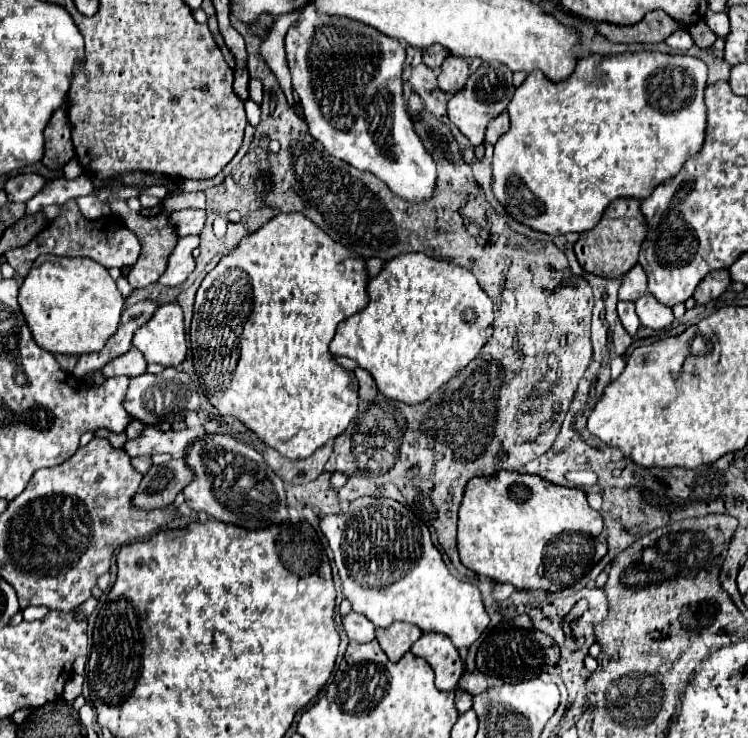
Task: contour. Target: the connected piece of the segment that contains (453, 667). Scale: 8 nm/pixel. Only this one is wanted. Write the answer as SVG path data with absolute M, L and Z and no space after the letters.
M424 633L410 649L414 655L426 659L436 673L436 687L440 691L450 691L456 687L464 673L464 663L458 649L442 633Z

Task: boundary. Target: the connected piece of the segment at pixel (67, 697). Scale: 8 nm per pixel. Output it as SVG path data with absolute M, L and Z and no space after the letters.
M72 674L66 682L62 694L63 699L67 703L71 703L78 695L82 693L85 677L82 675Z

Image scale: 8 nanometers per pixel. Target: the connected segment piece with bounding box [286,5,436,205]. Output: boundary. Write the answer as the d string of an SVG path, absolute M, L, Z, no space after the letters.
M308 5L286 33L292 89L300 97L310 133L324 149L358 171L368 171L410 205L432 199L436 163L416 135L402 103L406 51L400 41L358 21L318 15Z

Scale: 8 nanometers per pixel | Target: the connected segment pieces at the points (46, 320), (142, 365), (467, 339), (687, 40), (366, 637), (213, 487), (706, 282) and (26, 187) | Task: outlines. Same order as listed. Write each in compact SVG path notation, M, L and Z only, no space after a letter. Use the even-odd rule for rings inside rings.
M40 255L20 285L18 305L40 347L54 355L84 355L100 351L112 331L118 329L124 297L108 269L96 261Z
M132 347L124 355L106 363L102 373L104 373L104 377L120 377L120 375L136 377L136 375L146 373L146 359L136 347Z
M404 253L404 255L396 255L394 259L386 261L380 275L372 277L368 281L368 305L364 307L364 311L358 311L356 315L344 319L344 323L340 323L340 327L336 327L336 335L330 343L330 351L332 355L344 355L344 357L350 357L354 359L362 369L366 369L376 385L378 385L378 391L388 397L388 399L396 399L396 401L402 401L402 403L408 403L408 405L414 405L414 403L422 403L424 399L428 399L438 387L442 387L446 381L450 381L458 371L462 371L478 353L480 349L484 347L484 343L490 339L492 335L492 301L490 297L480 289L476 277L466 271L464 267L458 267L458 265L452 265L448 261L440 261L440 259L434 259L434 257L428 257L424 253Z
M684 29L674 31L674 33L672 33L664 43L666 43L666 45L670 45L672 49L682 49L682 51L686 51L686 49L690 49L690 47L694 45L694 41L692 41L690 33L688 33L688 31L684 31Z
M350 611L348 615L344 615L342 625L346 635L358 643L368 643L374 639L374 625L360 613Z
M212 433L200 441L206 443L202 449L198 449L198 445L194 443L192 447L188 447L188 451L184 451L184 461L194 473L192 483L188 483L188 487L184 487L182 491L190 509L204 511L218 521L234 523L246 529L258 529L288 521L282 479L272 469L268 469L264 457L256 449L238 443L226 433ZM208 455L222 455L216 461L216 467L206 465Z
M726 269L708 273L708 275L700 281L700 285L696 287L696 291L694 291L696 303L708 303L708 301L720 297L730 283L732 283L732 279L730 279L730 275L728 275Z
M20 173L16 177L10 177L4 185L6 197L10 201L22 201L26 203L28 199L32 199L42 187L44 187L46 179L36 175L36 173Z

